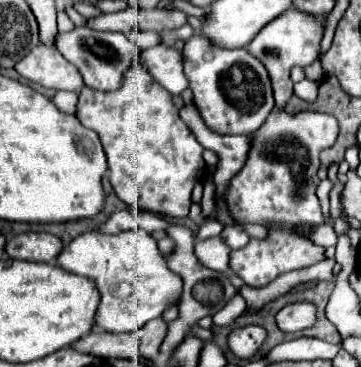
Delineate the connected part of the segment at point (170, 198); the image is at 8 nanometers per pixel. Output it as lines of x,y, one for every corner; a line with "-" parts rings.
141,56
125,72
121,88
101,92
83,86
75,116
85,128
99,134
111,170
109,180
123,202
171,218
189,214
195,176
205,172
203,148
179,118
179,108
173,104
171,94
149,76

